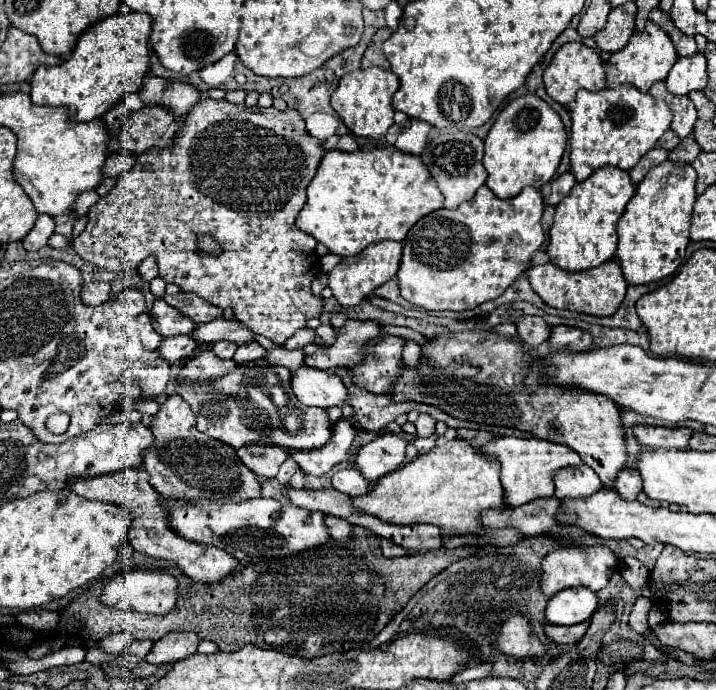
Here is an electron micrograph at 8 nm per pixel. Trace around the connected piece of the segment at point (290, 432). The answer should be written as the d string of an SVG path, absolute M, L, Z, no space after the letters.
M206 350L188 360L180 368L180 374L176 376L178 380L176 392L190 404L196 416L196 426L202 434L208 434L232 446L234 450L246 444L276 444L288 450L310 450L324 446L332 438L332 424L328 420L328 412L322 408L302 406L302 402L298 402L298 398L294 398L294 392L290 390L290 370L282 366L276 366L274 374L278 376L280 386L288 396L288 404L284 408L278 408L270 400L270 382L268 382L270 366L248 368L248 372L252 374L252 382L248 382L248 392L240 392L236 396L218 392L214 388L214 380L232 372L236 366L238 364L234 360L216 358L212 350Z

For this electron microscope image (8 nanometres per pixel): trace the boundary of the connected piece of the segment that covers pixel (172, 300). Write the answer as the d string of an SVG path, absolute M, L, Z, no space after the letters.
M178 292L178 294L166 294L164 296L166 304L174 306L176 310L180 310L182 314L190 316L194 322L202 324L202 322L210 322L214 318L222 318L224 316L224 310L214 306L214 304L208 304L204 298L198 298L196 294L186 294L186 292Z

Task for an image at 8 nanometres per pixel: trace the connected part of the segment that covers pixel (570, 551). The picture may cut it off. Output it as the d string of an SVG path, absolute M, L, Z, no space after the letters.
M598 544L598 546L564 546L558 548L550 554L546 554L544 562L542 562L542 570L544 570L544 578L542 578L542 592L550 598L566 588L576 588L576 586L586 586L594 592L602 590L608 582L610 576L614 574L616 568L616 556L610 548Z

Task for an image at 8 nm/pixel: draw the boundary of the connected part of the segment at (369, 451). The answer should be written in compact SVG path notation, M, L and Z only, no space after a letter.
M380 434L358 450L354 466L368 482L374 482L404 464L406 446L408 442L402 436Z

